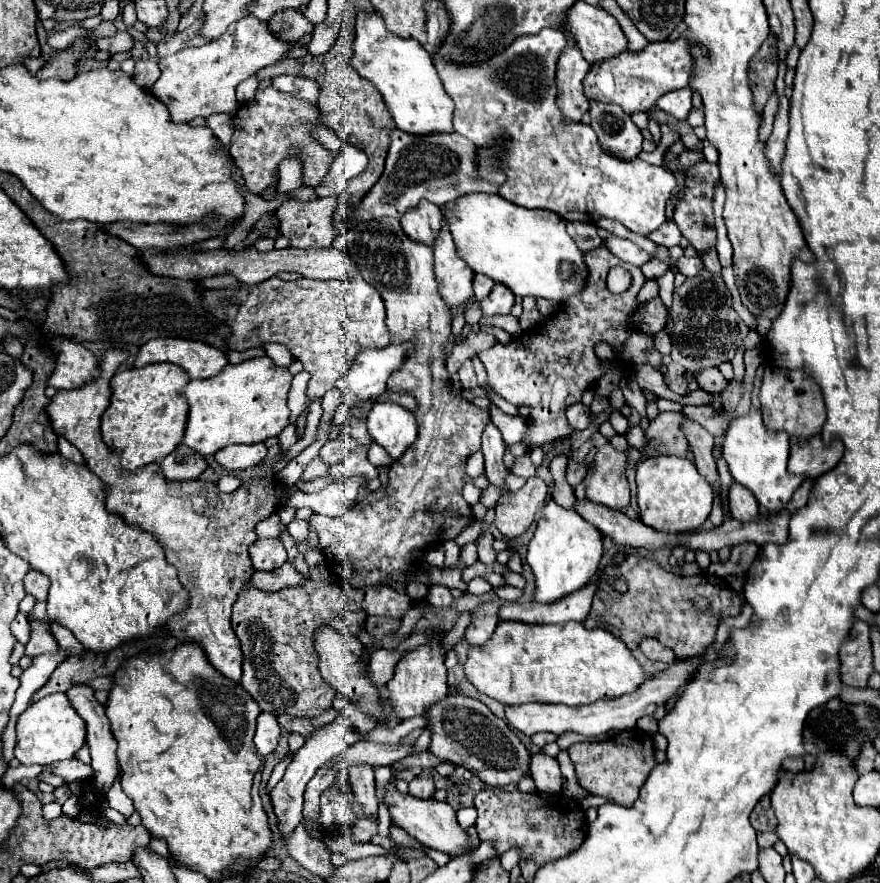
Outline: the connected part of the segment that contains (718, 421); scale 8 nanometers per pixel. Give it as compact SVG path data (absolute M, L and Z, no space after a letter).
M710 405L702 406L683 406L683 413L701 426L705 427L714 437L713 456L717 461L721 455L720 448L716 445L716 441L723 435L728 422L732 419L730 414L720 416L715 413Z

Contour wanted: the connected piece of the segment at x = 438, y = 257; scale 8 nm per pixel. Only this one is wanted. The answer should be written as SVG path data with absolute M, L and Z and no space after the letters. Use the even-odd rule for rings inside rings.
M441 221L441 231L433 243L435 249L435 277L439 293L449 307L457 307L473 299L473 271L465 259L459 257L447 221Z

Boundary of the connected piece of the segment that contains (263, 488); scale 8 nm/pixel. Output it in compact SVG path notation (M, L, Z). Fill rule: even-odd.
M105 349L101 359L99 359L99 377L91 379L89 383L85 383L83 387L77 389L63 389L57 391L55 397L51 399L49 407L47 407L47 415L51 419L51 429L57 433L57 437L67 439L69 443L73 443L85 457L87 467L105 483L109 485L109 493L107 493L107 511L117 513L119 517L123 517L125 523L129 525L137 525L141 531L151 533L159 545L165 551L165 559L169 565L173 565L177 569L179 581L183 583L183 587L189 589L191 595L191 607L171 619L171 635L177 639L177 643L195 643L203 649L207 661L227 679L231 679L233 683L239 683L241 679L241 647L239 647L239 639L231 627L231 607L235 603L235 597L239 593L239 589L243 587L243 583L253 575L253 565L249 561L249 545L255 543L255 525L263 519L267 519L271 513L275 513L277 505L279 505L279 489L283 487L283 483L277 481L251 481L247 485L241 485L237 491L233 493L221 493L215 483L209 481L169 481L159 463L151 463L141 467L139 471L123 471L119 465L119 459L115 453L109 451L109 447L103 443L101 439L101 415L105 413L105 409L111 403L111 377L115 375L117 367L129 357L129 353L125 349Z

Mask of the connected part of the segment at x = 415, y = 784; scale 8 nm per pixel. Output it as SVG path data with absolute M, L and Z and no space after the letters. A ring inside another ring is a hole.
M421 771L421 775L417 775L411 783L409 783L409 793L413 797L419 797L419 799L429 799L433 797L433 791L435 791L435 785L433 785L433 777L429 771Z

